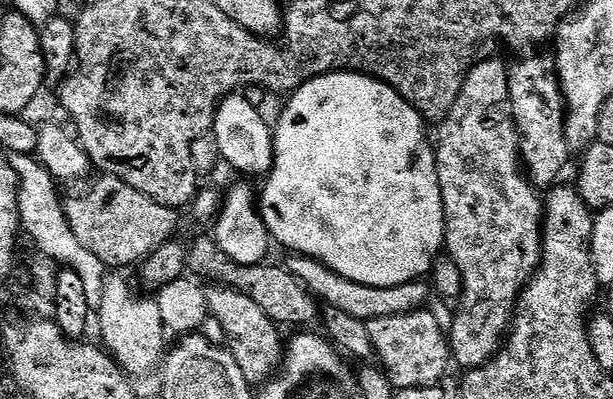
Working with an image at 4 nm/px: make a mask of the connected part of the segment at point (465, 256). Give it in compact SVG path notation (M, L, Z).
M483 60L471 65L471 71L467 73L467 78L461 88L461 94L454 103L453 110L438 125L439 144L434 145L435 169L439 175L439 185L441 186L441 198L443 199L443 221L445 222L445 252L451 257L457 270L461 270L463 279L463 298L457 305L459 313L455 316L451 328L449 324L449 347L454 363L459 363L463 370L480 368L486 364L504 343L505 337L511 327L511 321L515 315L516 301L523 294L523 289L527 287L527 281L535 273L539 266L539 259L543 257L543 205L540 193L537 191L530 179L521 171L521 157L519 155L519 135L515 129L515 119L511 117L511 95L509 94L509 71L508 65L502 64L499 60Z

